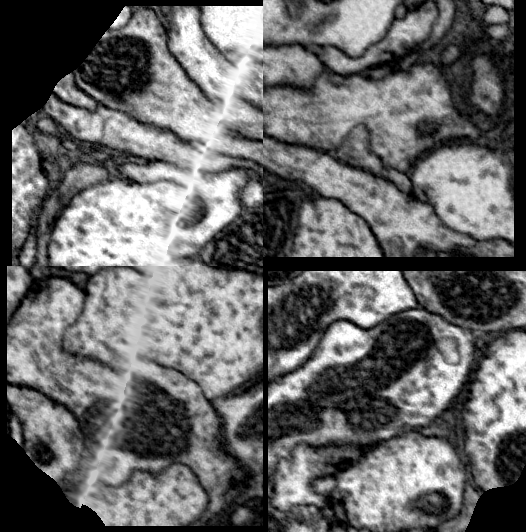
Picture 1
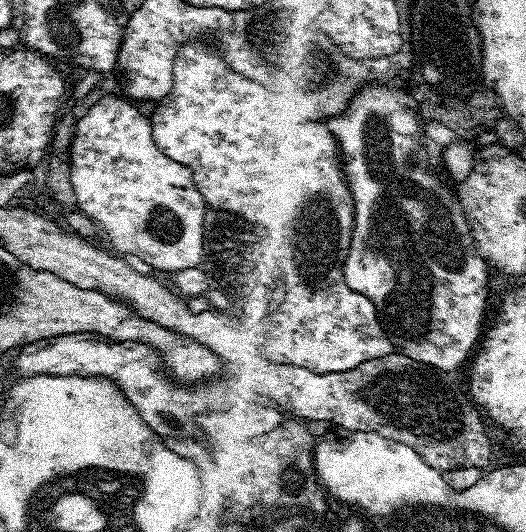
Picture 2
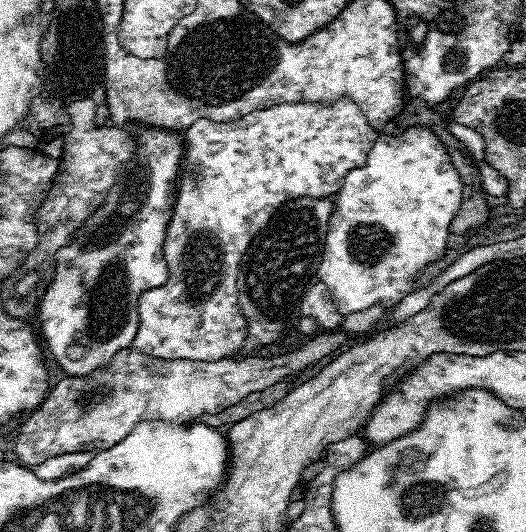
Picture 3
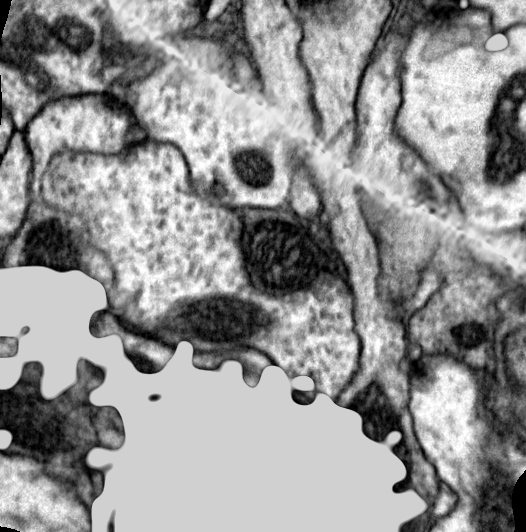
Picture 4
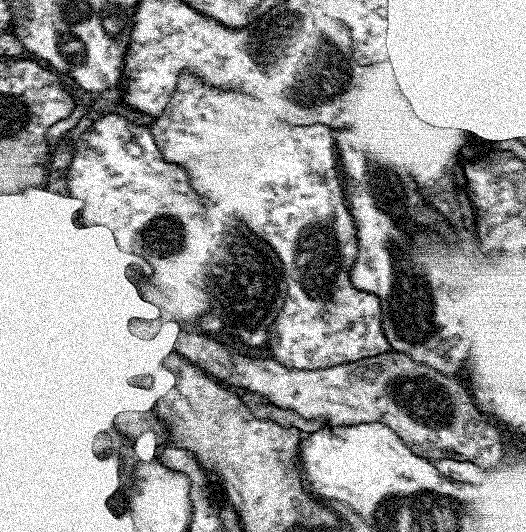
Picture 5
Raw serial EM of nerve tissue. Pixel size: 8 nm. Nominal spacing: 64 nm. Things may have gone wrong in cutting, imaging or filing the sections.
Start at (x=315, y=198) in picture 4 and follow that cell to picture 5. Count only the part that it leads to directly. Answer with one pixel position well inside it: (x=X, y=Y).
(x=194, y=303)

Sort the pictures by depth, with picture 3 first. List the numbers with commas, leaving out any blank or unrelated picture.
3, 5, 1, 2, 4

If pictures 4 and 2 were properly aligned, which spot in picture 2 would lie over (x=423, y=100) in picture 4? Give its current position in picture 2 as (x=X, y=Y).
(x=79, y=400)

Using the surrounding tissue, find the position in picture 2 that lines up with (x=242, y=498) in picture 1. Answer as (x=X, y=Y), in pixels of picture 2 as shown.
(x=420, y=83)

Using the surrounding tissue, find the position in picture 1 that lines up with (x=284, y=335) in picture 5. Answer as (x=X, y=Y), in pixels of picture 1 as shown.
(x=318, y=222)

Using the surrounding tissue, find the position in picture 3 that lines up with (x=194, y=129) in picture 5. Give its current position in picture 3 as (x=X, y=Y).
(x=335, y=134)

